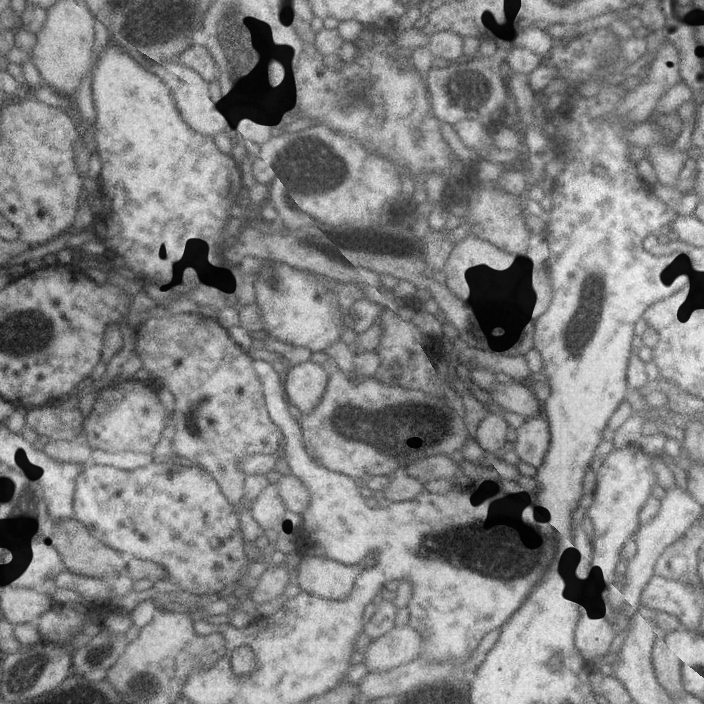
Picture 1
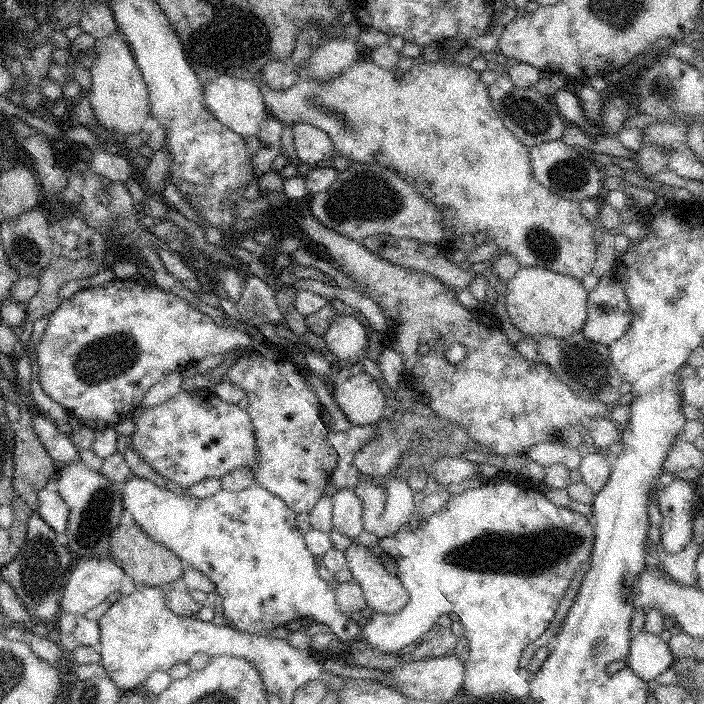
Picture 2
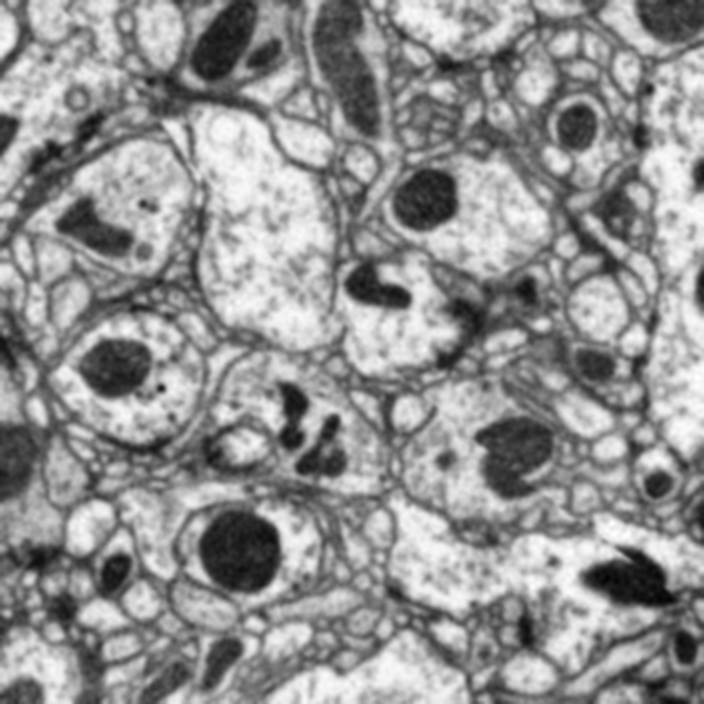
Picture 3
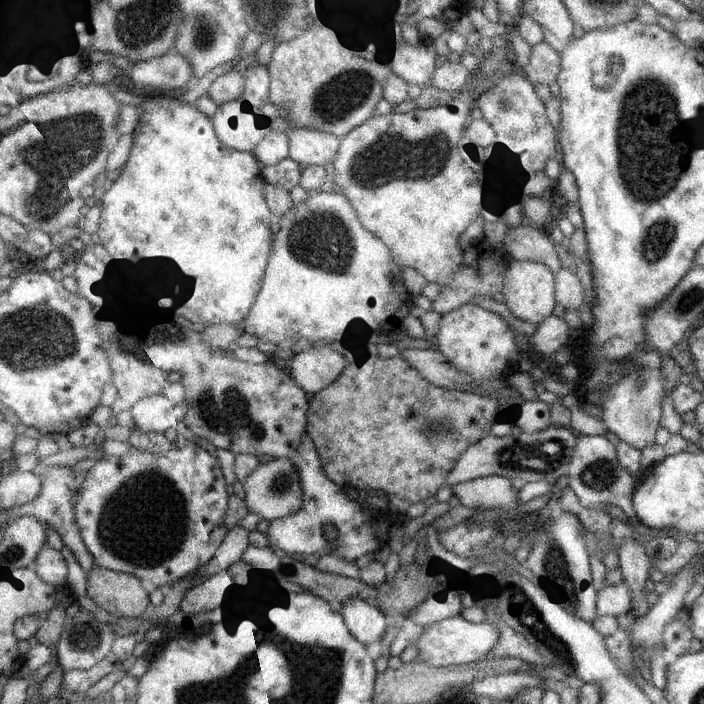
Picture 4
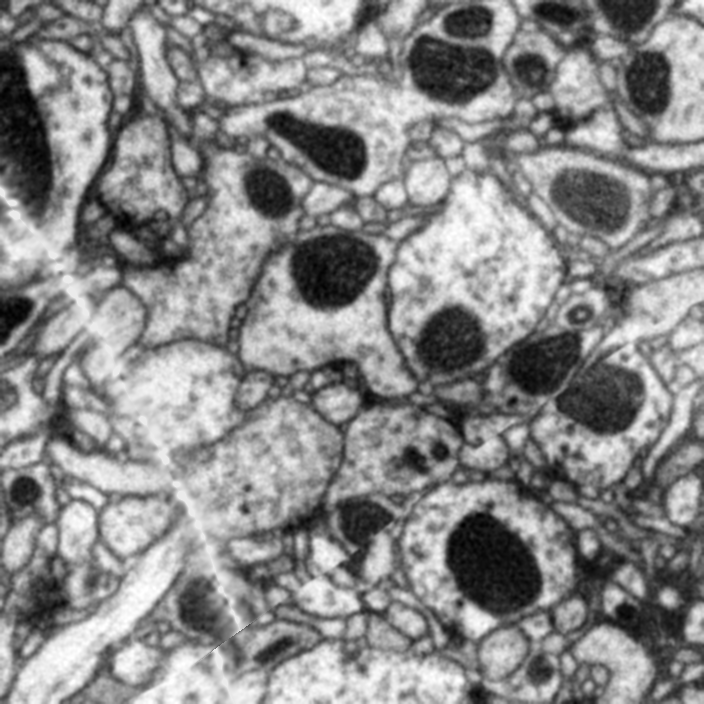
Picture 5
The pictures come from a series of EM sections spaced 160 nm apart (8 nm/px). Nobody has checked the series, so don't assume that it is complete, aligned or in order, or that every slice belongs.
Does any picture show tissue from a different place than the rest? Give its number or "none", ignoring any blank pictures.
none

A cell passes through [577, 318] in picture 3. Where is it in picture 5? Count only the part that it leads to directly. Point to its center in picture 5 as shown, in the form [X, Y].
[122, 318]

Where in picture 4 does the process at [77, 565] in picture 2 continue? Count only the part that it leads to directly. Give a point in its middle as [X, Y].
[51, 565]

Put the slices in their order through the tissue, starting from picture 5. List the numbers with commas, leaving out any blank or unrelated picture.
5, 4, 3, 1, 2

